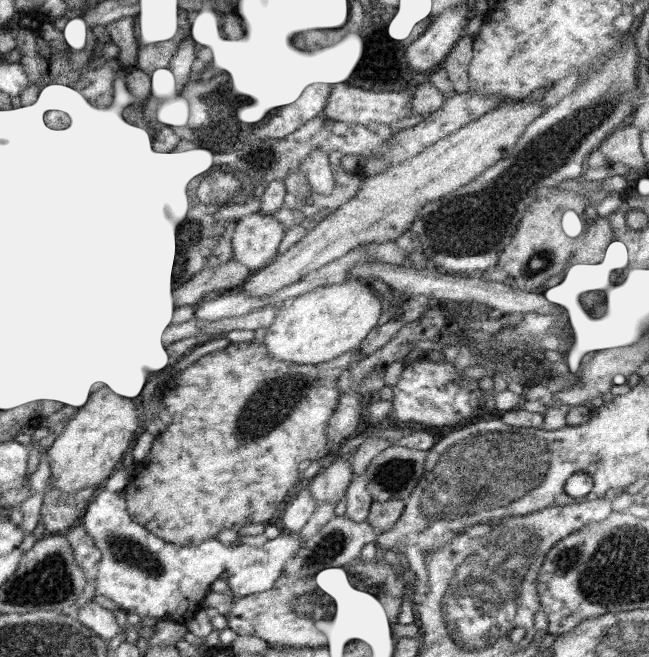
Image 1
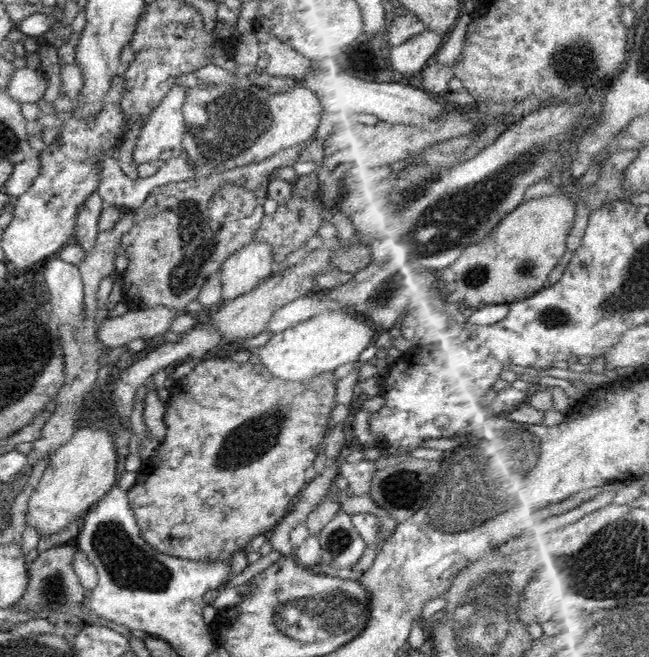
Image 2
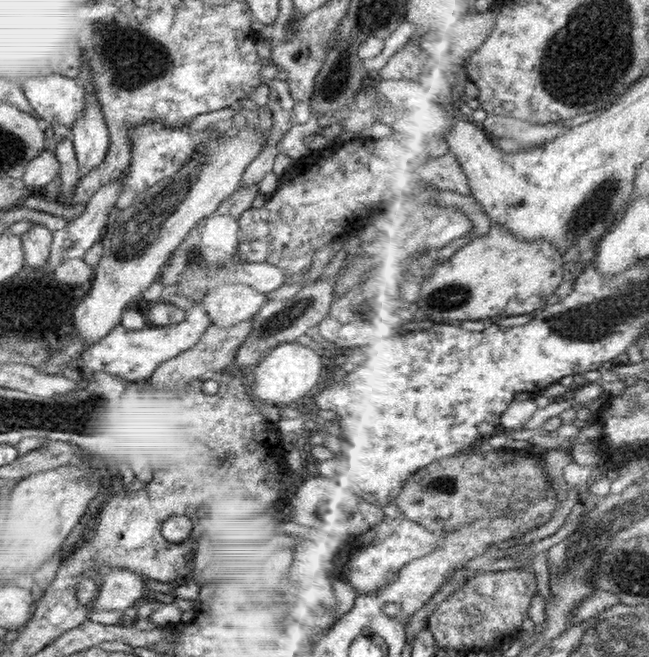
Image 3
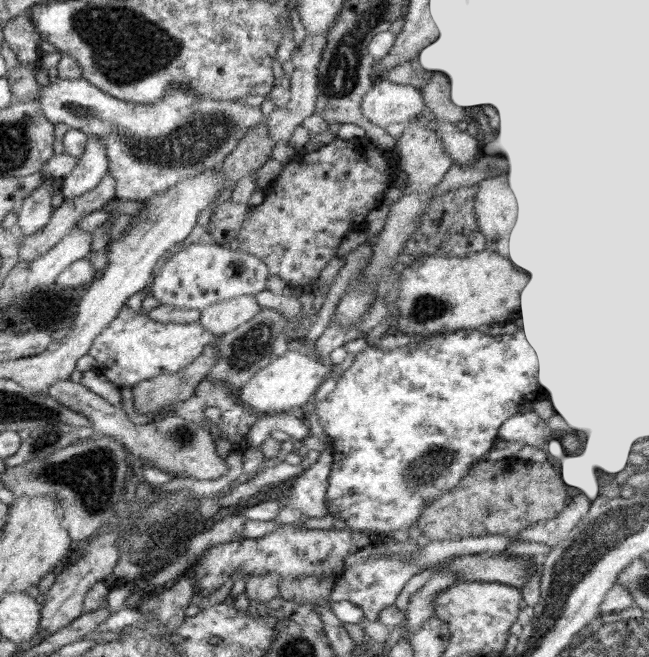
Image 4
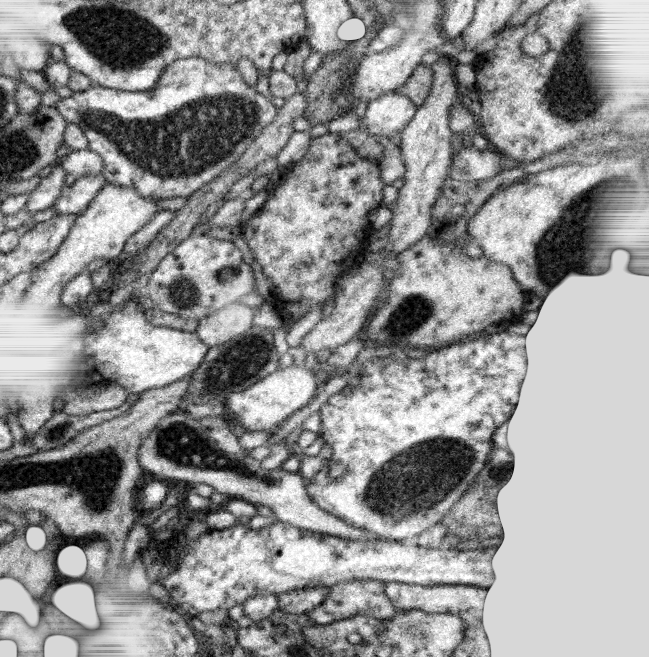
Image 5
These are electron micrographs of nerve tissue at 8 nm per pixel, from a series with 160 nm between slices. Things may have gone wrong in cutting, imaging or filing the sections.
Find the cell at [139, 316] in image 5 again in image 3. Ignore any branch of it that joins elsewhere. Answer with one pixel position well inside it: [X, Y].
[134, 355]

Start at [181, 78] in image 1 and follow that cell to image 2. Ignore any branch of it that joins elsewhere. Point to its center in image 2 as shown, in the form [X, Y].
[161, 140]

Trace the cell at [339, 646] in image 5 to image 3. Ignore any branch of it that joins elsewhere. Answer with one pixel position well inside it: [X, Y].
[425, 648]

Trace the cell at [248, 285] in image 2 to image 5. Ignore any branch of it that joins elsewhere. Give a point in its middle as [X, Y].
[221, 327]

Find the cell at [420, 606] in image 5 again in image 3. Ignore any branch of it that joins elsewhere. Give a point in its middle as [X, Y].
[488, 612]

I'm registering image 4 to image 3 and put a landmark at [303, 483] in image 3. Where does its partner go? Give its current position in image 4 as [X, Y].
[304, 477]

